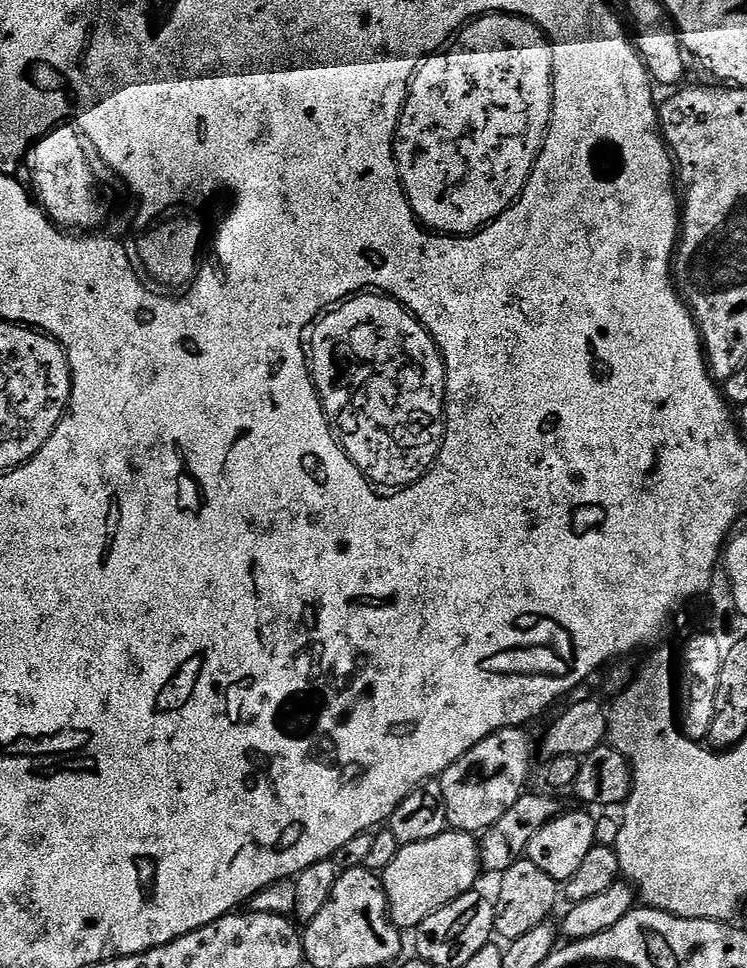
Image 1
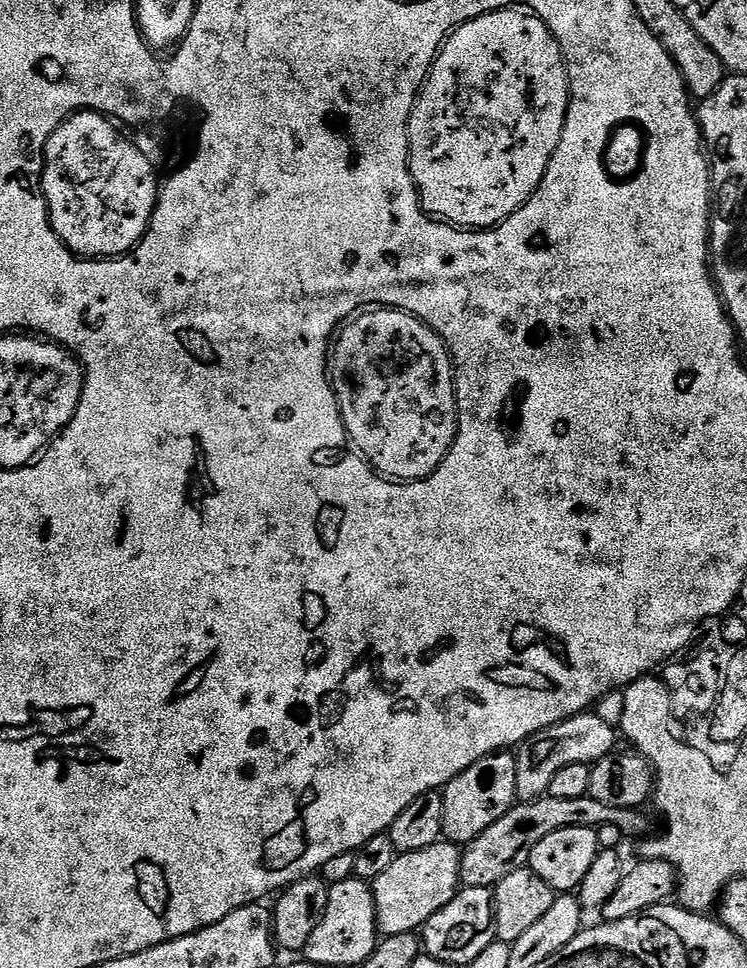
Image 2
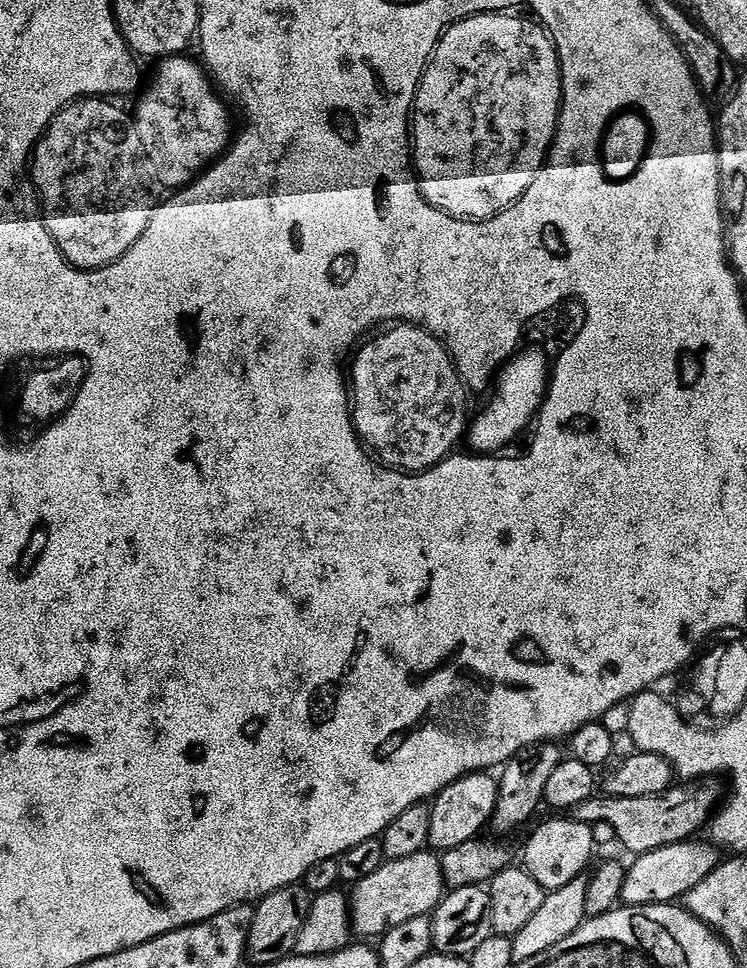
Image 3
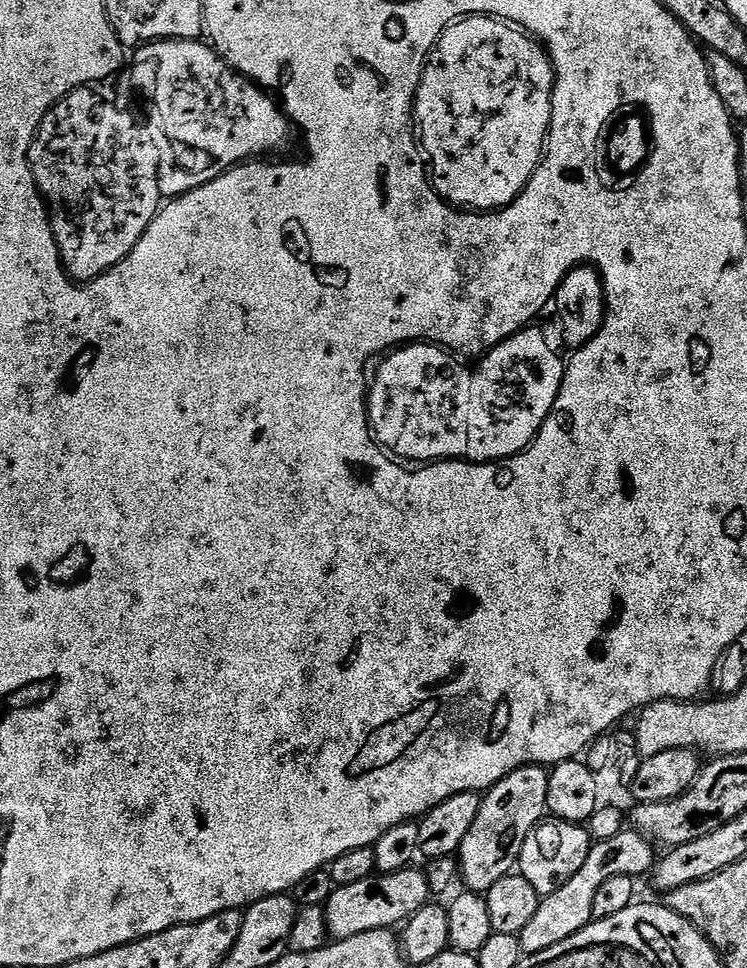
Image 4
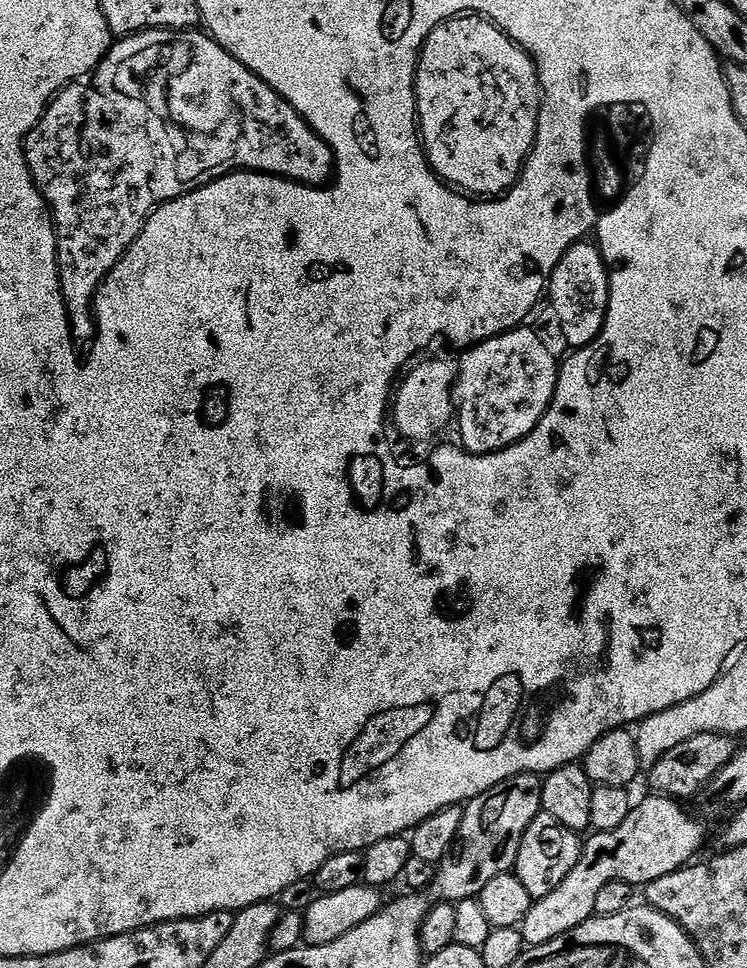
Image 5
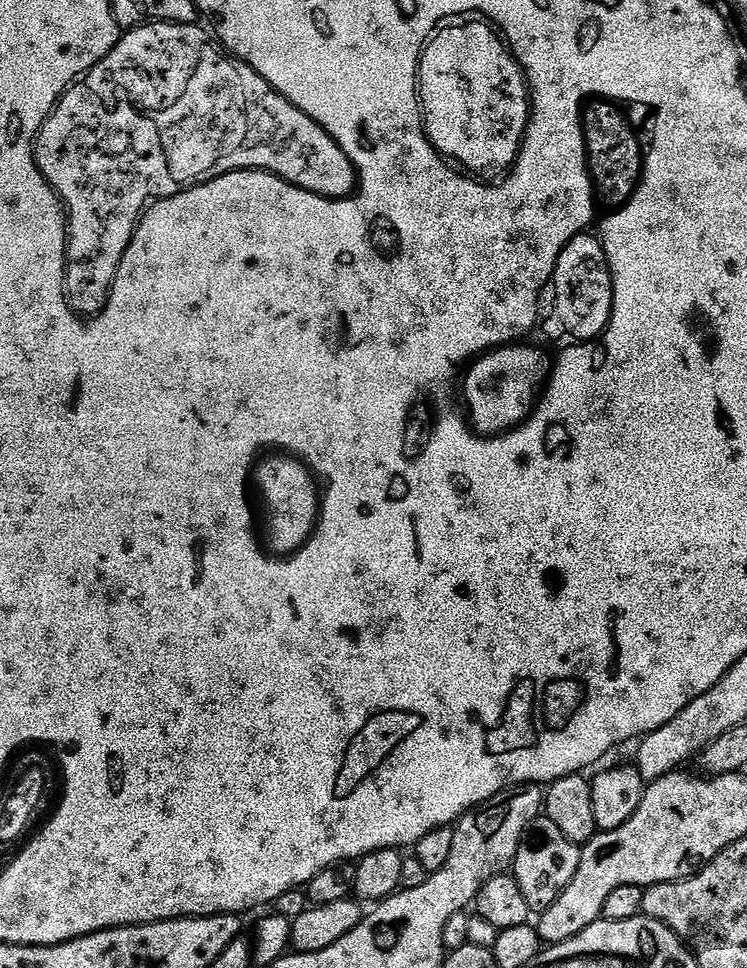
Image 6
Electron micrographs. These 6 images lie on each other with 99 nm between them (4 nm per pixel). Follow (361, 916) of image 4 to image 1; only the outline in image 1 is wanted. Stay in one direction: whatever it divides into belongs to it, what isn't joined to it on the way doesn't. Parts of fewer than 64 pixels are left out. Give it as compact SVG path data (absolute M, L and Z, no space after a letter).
M449 830L438 838L426 838L426 842L403 845L382 873L388 913L397 928L415 930L434 910L454 902L462 894L477 887L476 879L482 876L480 845L471 832Z

